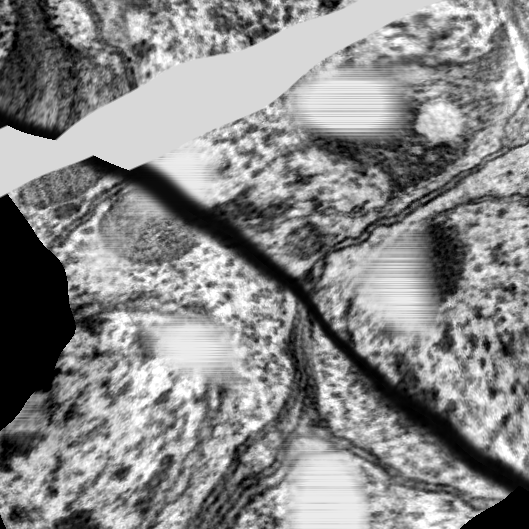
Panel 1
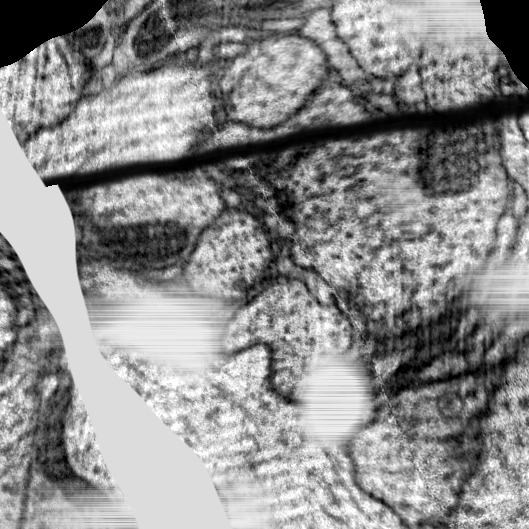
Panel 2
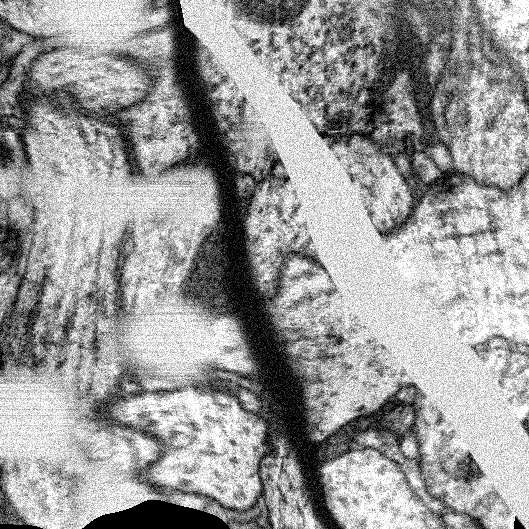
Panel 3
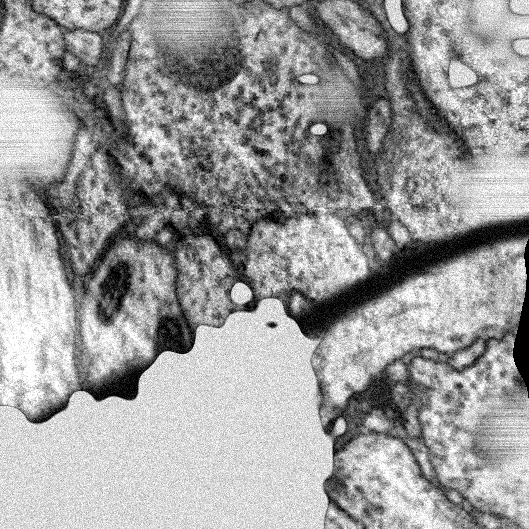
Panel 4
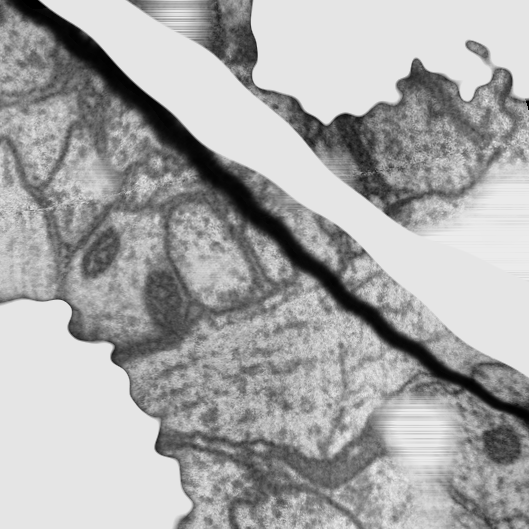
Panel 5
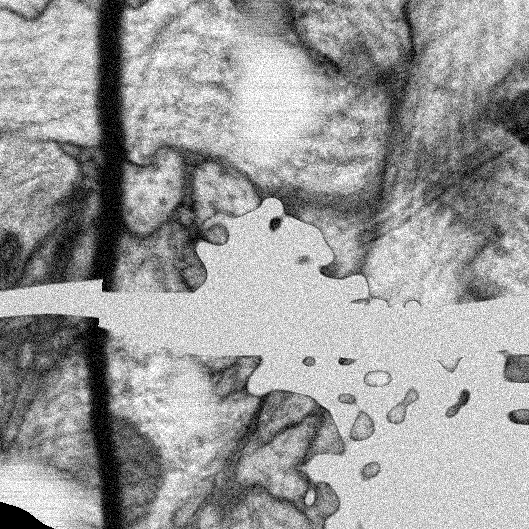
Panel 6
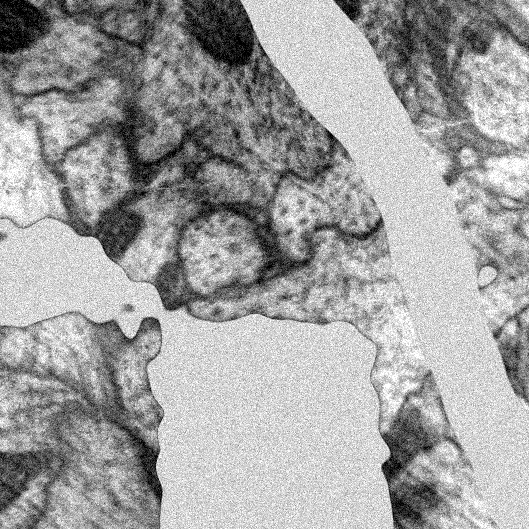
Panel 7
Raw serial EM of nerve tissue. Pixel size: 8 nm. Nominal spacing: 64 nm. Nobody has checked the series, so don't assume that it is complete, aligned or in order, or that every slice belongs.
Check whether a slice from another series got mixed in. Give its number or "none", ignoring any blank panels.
1

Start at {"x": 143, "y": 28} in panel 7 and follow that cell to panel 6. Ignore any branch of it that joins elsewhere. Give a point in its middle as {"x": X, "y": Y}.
{"x": 209, "y": 517}

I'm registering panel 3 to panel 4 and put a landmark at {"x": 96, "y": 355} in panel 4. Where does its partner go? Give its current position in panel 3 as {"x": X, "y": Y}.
{"x": 141, "y": 247}

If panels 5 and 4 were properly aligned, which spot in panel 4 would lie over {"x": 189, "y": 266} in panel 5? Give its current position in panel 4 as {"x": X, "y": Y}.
{"x": 195, "y": 304}

